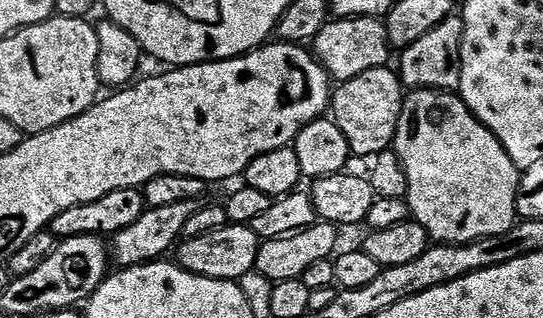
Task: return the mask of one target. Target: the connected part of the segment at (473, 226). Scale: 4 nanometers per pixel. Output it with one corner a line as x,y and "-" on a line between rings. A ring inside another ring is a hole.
412,90
403,101
393,150
405,169
406,200
411,219
420,223
436,244
472,243
485,237
497,237
515,226
521,168
511,160
509,153
505,153
495,134
463,104
458,94

